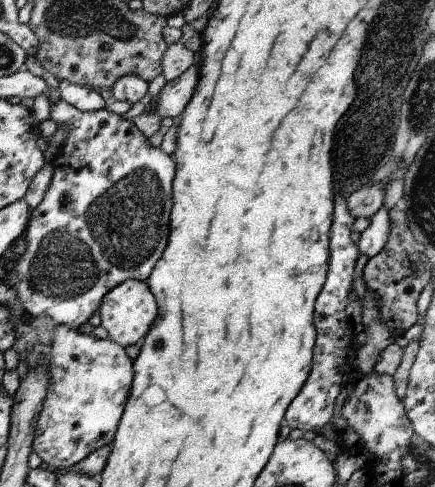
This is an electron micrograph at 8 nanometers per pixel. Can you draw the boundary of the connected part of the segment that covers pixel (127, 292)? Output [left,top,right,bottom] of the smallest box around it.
[99,280,157,346]

